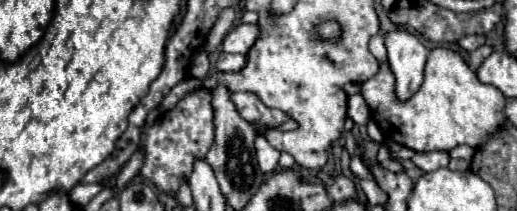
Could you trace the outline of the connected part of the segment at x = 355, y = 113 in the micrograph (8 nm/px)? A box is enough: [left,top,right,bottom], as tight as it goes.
[348,94,370,126]

